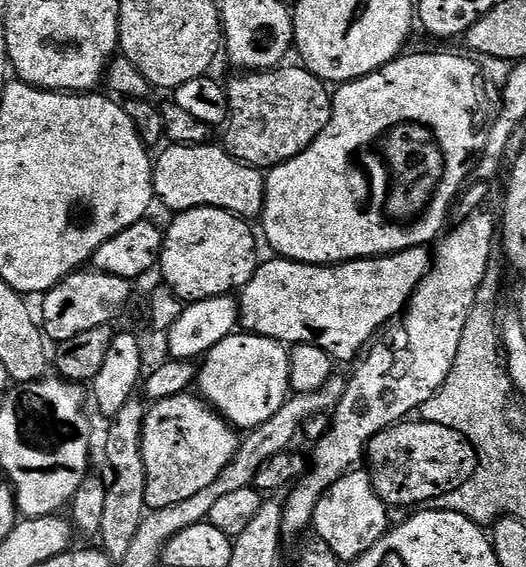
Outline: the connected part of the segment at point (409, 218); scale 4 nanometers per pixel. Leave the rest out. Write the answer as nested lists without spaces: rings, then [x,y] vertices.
[[[420,52],[417,56],[408,56],[409,54],[401,54],[396,59],[390,61],[386,66],[382,66],[376,72],[371,72],[369,76],[363,76],[357,80],[351,80],[348,84],[341,84],[335,89],[332,97],[332,117],[330,122],[322,130],[322,134],[318,134],[318,138],[310,147],[302,154],[298,154],[294,158],[290,158],[284,164],[271,169],[267,173],[264,182],[264,206],[262,209],[262,221],[264,220],[264,236],[268,239],[268,244],[273,248],[277,257],[285,260],[297,260],[300,264],[322,264],[331,266],[334,264],[342,264],[345,260],[367,260],[370,256],[389,256],[391,252],[401,252],[407,248],[422,248],[431,245],[445,231],[448,220],[448,207],[452,204],[452,199],[460,192],[460,187],[467,181],[470,176],[470,165],[480,156],[484,148],[485,132],[489,125],[494,121],[497,111],[501,103],[501,93],[499,87],[494,83],[488,83],[484,73],[480,72],[480,68],[472,60],[467,60],[464,56],[451,56],[448,52]]]

